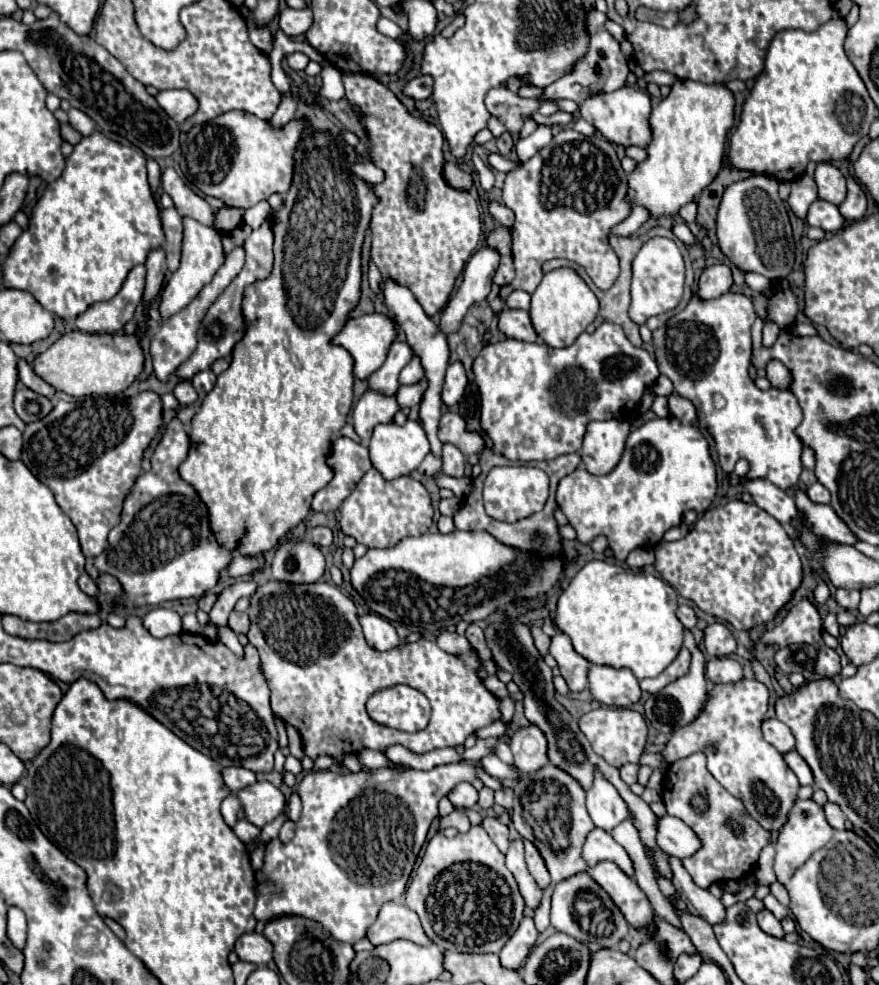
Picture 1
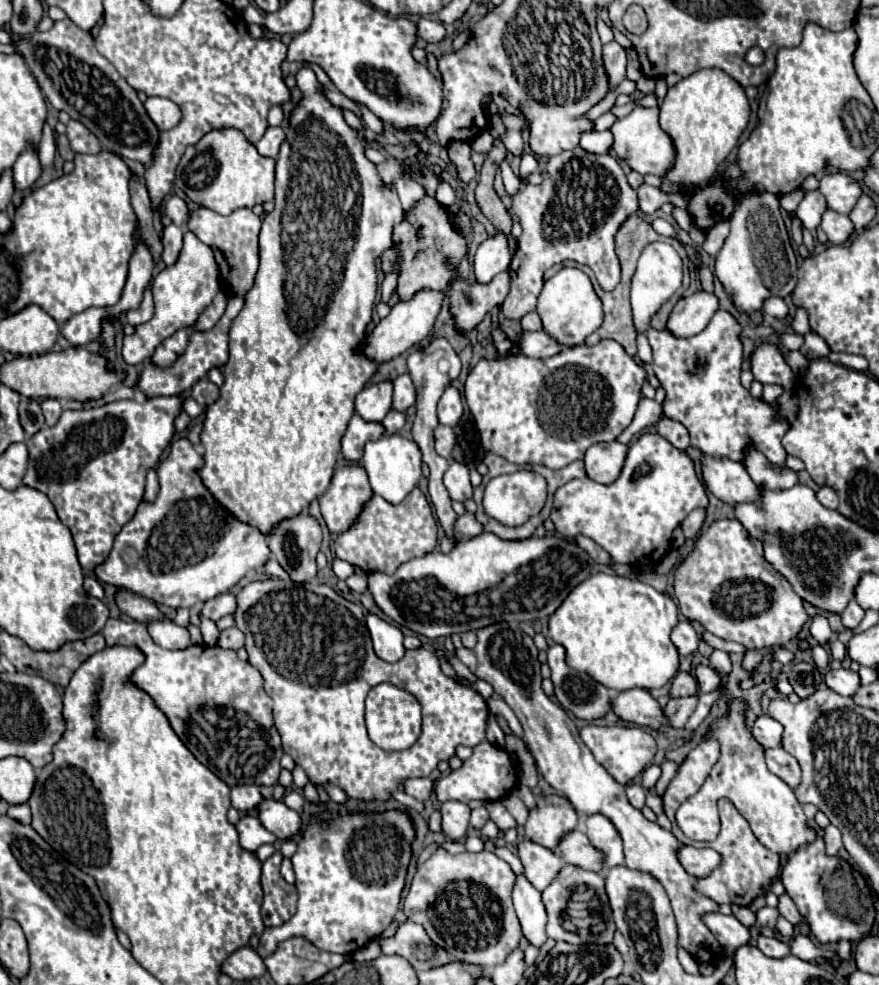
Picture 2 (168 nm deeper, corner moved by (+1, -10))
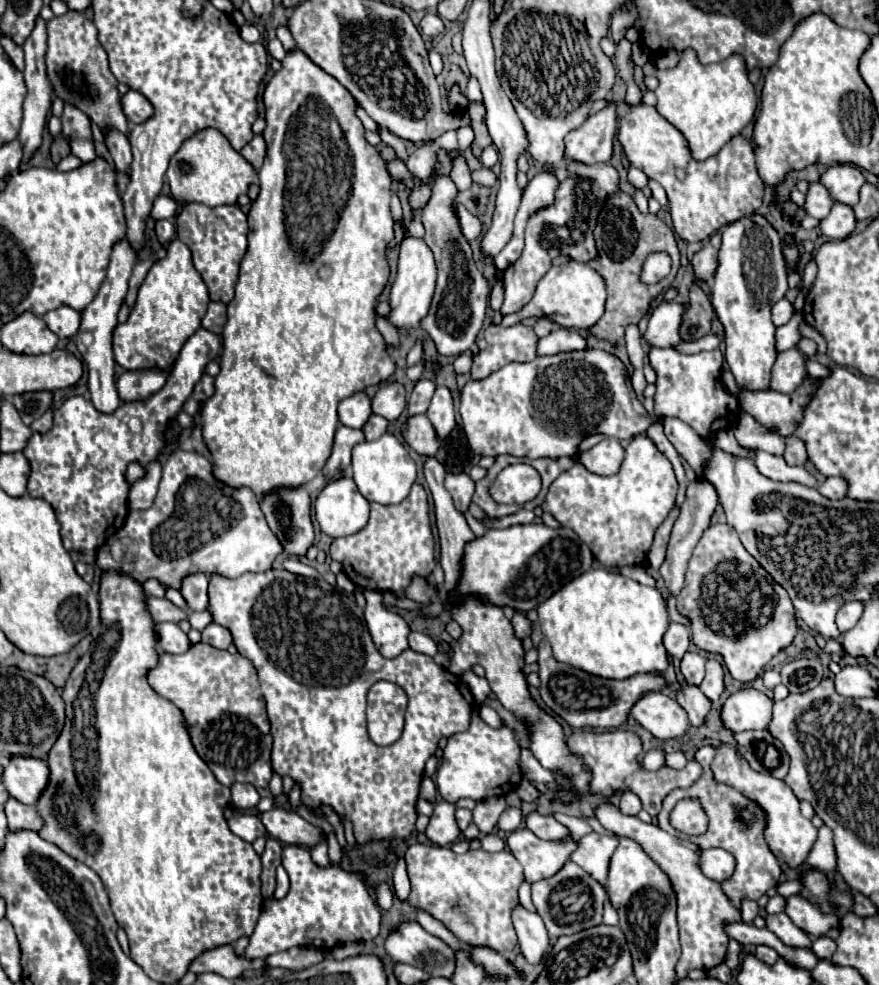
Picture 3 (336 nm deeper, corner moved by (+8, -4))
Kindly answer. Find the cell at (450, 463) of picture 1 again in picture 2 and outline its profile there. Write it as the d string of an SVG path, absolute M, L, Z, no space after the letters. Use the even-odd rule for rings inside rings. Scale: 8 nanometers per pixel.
M451 461L447 473L445 473L445 487L453 501L467 501L473 497L473 485L469 479L469 469L463 463Z

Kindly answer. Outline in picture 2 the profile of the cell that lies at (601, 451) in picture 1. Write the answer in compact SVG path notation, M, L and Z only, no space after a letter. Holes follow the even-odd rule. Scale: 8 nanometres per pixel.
M617 441L591 445L585 453L587 475L597 483L613 483L621 473L627 449L627 445L621 445Z

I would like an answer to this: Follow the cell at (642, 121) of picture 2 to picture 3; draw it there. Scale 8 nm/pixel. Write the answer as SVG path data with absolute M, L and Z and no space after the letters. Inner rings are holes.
M640 103L630 107L630 111L620 119L618 141L630 165L644 171L666 189L674 231L684 241L704 241L720 227L744 215L752 215L762 205L764 183L754 165L752 143L740 135L732 137L718 155L706 161L692 161L688 143L680 131L654 107Z

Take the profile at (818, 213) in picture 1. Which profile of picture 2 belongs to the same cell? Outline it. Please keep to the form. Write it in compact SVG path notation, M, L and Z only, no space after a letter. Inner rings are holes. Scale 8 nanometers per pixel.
M831 209L823 215L821 227L827 233L829 243L833 243L833 245L843 245L851 237L851 233L855 229L849 215L841 215L841 213L835 213Z

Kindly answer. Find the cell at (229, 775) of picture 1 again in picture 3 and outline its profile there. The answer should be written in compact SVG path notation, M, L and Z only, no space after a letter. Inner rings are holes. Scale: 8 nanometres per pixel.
M234 783L230 787L230 791L232 791L232 805L240 811L254 809L260 801L260 795L258 795L256 787L250 785L250 783Z

